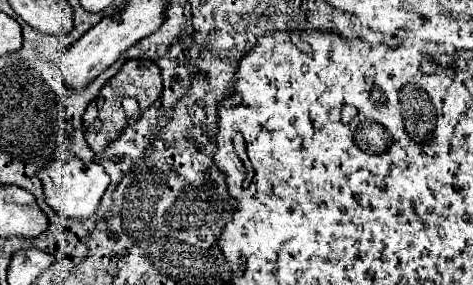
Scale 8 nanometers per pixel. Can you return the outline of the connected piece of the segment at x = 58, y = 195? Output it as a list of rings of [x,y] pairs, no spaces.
[[[63,152],[63,156],[67,156],[67,158],[57,160],[39,172],[41,182],[43,182],[43,190],[45,190],[45,200],[57,214],[61,214],[65,218],[87,220],[99,208],[103,194],[109,186],[109,176],[95,162],[91,162],[91,164],[79,162],[79,158],[71,158],[71,154],[67,154],[67,152]]]

